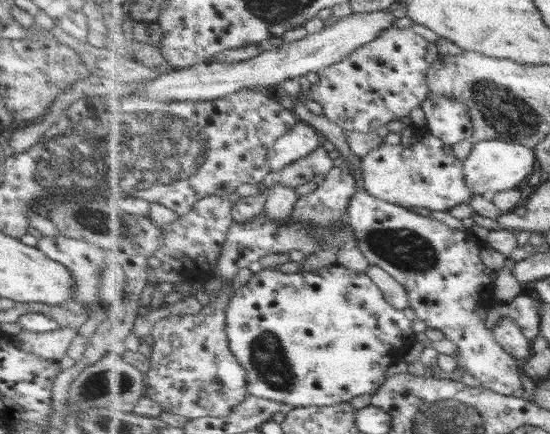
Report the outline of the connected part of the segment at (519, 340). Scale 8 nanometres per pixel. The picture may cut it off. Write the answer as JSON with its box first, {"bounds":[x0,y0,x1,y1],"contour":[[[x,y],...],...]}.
{"bounds":[493,315,532,358],"contour":[[[508,315],[493,327],[496,341],[515,358],[530,357],[532,343],[524,335],[522,328]]]}

